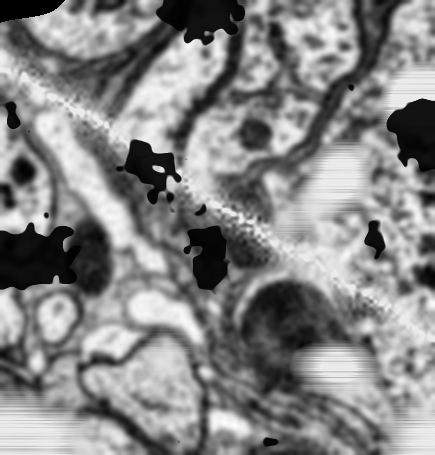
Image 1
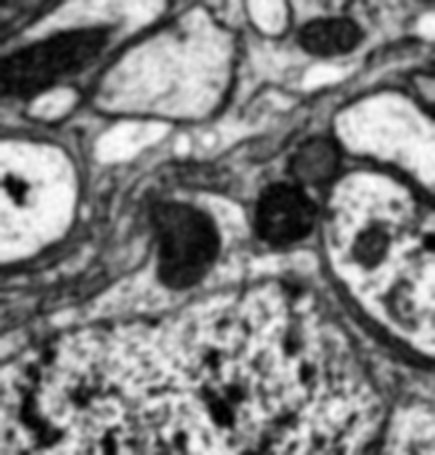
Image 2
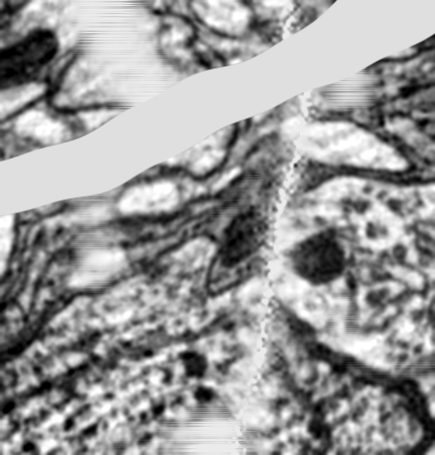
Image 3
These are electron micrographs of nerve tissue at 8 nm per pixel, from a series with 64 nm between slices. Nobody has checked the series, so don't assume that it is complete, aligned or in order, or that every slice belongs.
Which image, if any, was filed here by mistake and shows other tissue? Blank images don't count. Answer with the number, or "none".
none

